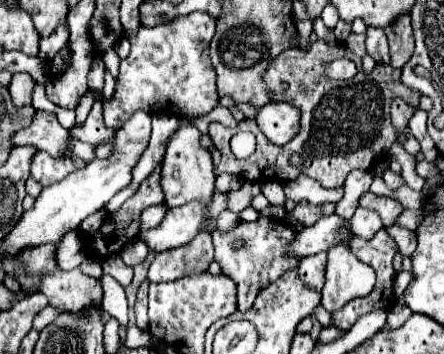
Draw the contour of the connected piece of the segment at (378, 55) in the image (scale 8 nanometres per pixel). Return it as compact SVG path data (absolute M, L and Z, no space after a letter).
M368 27L366 33L366 53L378 63L378 65L388 65L390 55L388 55L388 41L382 29Z

